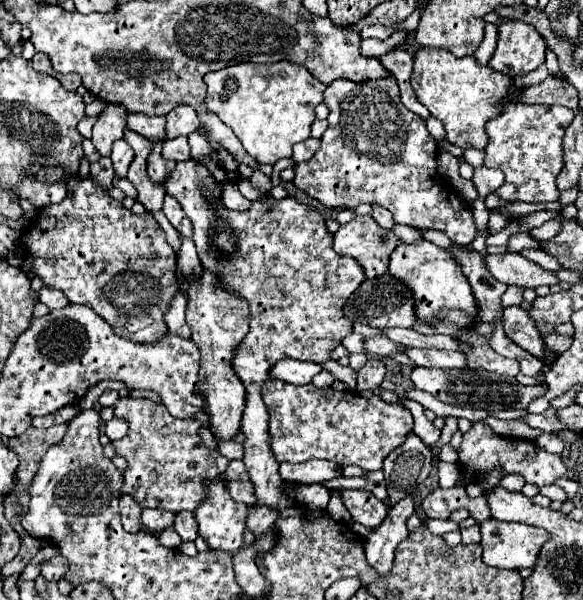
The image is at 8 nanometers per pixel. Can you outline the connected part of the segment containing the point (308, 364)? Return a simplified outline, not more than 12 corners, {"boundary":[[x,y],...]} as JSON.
{"boundary":[[283,359],[271,377],[309,385],[323,371],[319,363]]}

